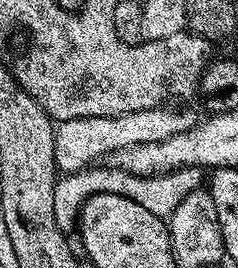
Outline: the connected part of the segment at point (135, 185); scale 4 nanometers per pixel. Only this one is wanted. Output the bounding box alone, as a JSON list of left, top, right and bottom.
[52,167,204,230]

